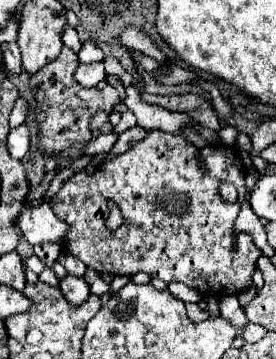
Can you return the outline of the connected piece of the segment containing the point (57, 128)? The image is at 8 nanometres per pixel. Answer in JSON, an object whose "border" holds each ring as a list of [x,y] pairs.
{"border":[[[63,47],[59,57],[51,63],[47,63],[43,69],[39,69],[35,75],[31,75],[31,89],[35,93],[35,109],[33,117],[39,125],[39,141],[41,147],[51,153],[59,155],[59,165],[67,167],[71,165],[79,155],[87,141],[91,141],[89,131],[89,119],[97,109],[105,109],[107,113],[115,103],[119,103],[119,93],[113,85],[107,85],[103,91],[97,91],[95,87],[83,87],[75,81],[75,69],[79,67],[77,53],[73,53],[69,47]]]}

